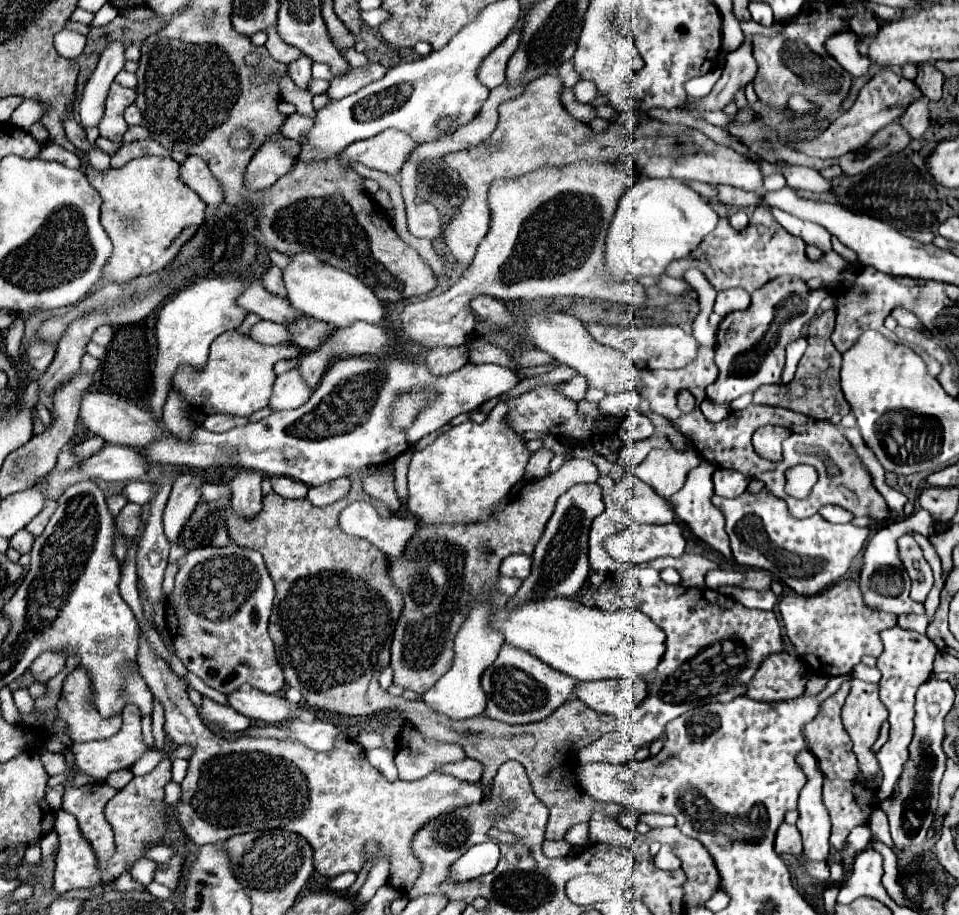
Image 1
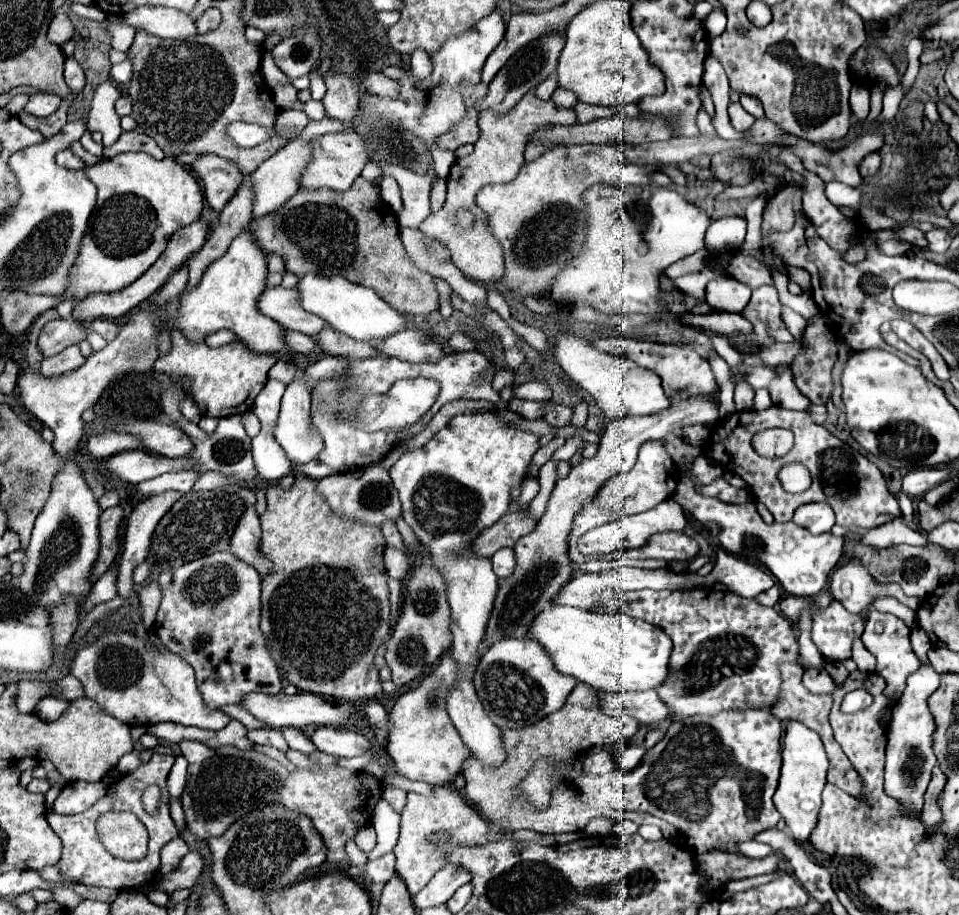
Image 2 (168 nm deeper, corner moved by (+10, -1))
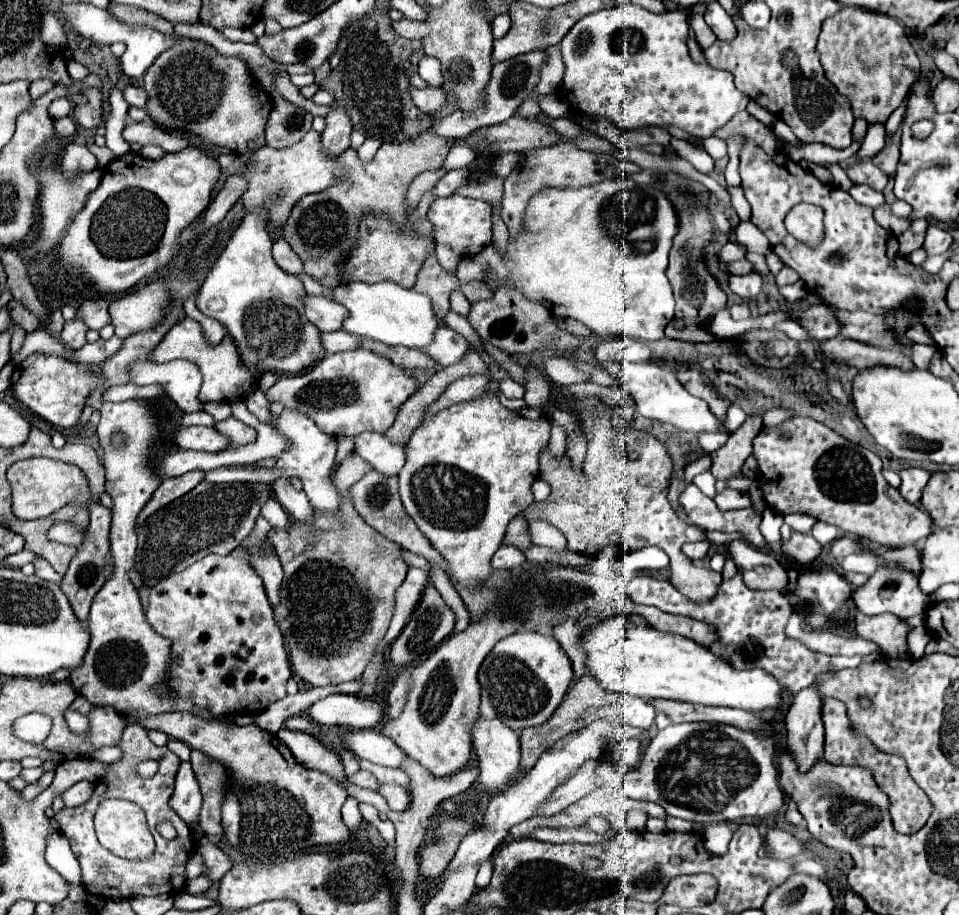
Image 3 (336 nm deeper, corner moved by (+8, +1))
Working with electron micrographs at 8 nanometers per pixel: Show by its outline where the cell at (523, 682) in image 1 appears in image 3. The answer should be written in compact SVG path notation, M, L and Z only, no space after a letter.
M534 631L508 635L496 643L496 647L480 665L480 715L486 719L502 719L502 723L514 731L542 725L562 703L572 679L572 663L552 635L546 637Z

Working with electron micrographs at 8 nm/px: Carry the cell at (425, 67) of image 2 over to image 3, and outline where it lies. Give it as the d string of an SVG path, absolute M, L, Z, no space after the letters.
M422 57L418 63L418 75L430 85L430 87L442 87L444 77L440 71L440 61L434 57Z

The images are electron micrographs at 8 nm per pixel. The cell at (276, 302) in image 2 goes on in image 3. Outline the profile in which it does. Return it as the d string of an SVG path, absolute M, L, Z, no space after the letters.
M304 295L304 309L306 309L306 319L314 323L322 333L338 331L342 327L342 319L346 317L346 309L324 295L322 297Z

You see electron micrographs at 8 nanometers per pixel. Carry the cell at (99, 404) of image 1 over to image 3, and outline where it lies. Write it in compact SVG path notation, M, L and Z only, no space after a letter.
M182 427L172 435L172 443L178 449L196 451L222 451L228 445L224 435L218 435L212 427Z

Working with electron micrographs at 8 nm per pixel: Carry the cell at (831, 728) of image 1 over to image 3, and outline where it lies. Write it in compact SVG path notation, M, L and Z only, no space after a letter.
M824 697L822 699L822 721L826 727L826 745L824 745L824 759L832 765L852 765L852 767L866 767L874 775L874 783L890 801L890 819L898 833L916 833L924 827L926 819L932 813L932 805L924 791L912 783L906 763L896 755L882 755L866 737L856 737L850 731L850 721L844 711L844 703Z

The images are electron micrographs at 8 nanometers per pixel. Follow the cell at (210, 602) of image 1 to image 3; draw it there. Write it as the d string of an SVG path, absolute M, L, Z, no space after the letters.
M206 555L192 567L162 579L150 589L146 619L156 633L172 641L170 685L182 695L192 695L194 705L210 711L212 715L260 713L270 703L286 695L286 683L292 677L288 653L276 627L272 605L264 593L262 579L248 561L232 555Z

